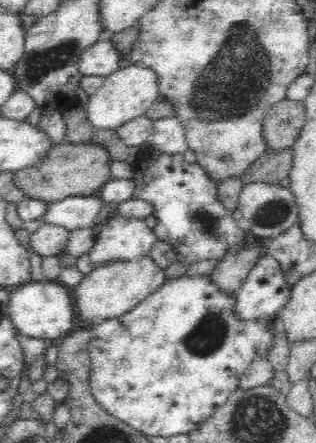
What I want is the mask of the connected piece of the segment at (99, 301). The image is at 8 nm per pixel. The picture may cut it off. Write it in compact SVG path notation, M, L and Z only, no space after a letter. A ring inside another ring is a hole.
M148 255L129 262L108 262L97 265L96 269L84 276L72 291L72 295L75 297L78 317L83 321L90 320L96 323L132 311L164 282L164 270L158 268Z

